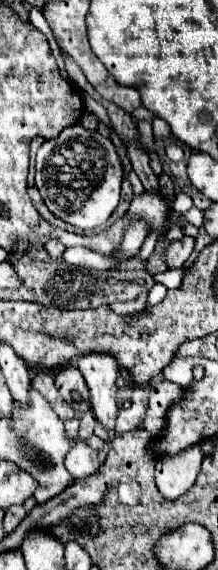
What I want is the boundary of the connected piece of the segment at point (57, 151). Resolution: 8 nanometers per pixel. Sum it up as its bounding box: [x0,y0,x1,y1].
[36,124,124,232]

